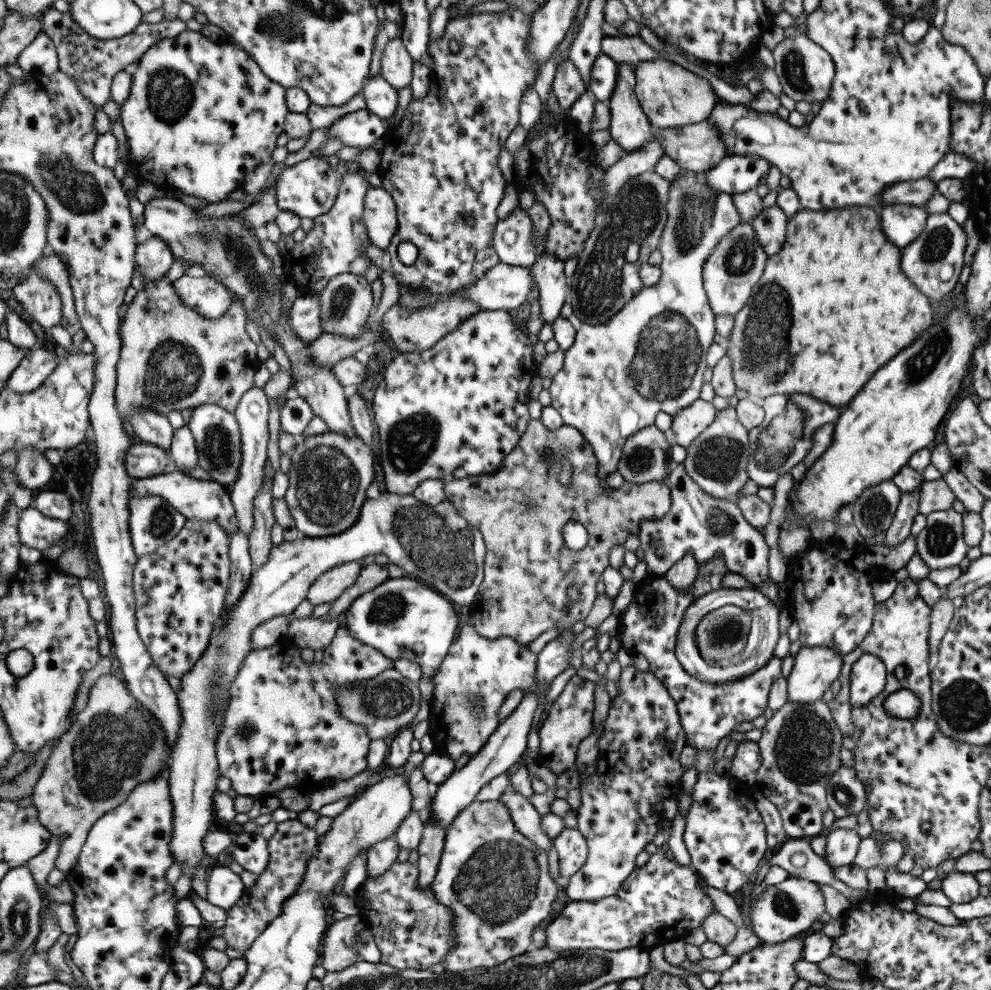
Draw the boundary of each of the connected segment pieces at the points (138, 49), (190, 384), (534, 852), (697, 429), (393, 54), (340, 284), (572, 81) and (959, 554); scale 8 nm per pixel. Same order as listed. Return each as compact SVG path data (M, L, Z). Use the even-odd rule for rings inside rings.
M51 7L43 14L44 33L48 34L55 42L59 54L59 67L61 72L67 73L73 80L79 82L79 89L91 103L102 106L112 101L112 82L117 74L121 74L129 66L135 66L143 59L144 54L152 46L164 38L179 36L187 30L185 20L178 18L169 21L162 20L158 23L143 22L128 35L121 38L103 40L91 36L84 28L72 19L70 11L59 12Z
M161 280L147 282L135 300L124 309L122 315L122 351L118 364L116 386L117 408L132 429L130 416L136 408L148 408L166 415L171 410L184 414L204 404L218 404L234 412L245 392L255 386L255 372L261 368L257 358L257 343L247 334L247 319L244 300L237 298L221 318L209 319L189 308L177 294L174 283Z
M499 798L489 801L473 801L455 818L446 832L444 851L436 879L431 888L437 900L451 907L456 914L454 931L455 948L443 959L446 971L461 973L476 968L491 968L506 960L525 954L534 948L532 934L537 926L553 912L559 886L549 876L547 852L525 836L513 821L509 807Z
M701 399L694 400L689 406L676 412L671 419L668 434L672 437L672 442L683 448L701 432L704 431L714 419L717 410Z
M393 38L382 50L381 76L397 91L412 84L415 72L415 60L405 48L401 38Z
M344 272L334 276L320 293L322 300L322 327L325 333L343 335L345 338L359 338L369 314L375 309L375 298L369 282L362 274Z
M565 58L556 69L556 76L552 84L553 93L561 110L571 110L572 107L584 96L587 83L581 77L581 70L577 69L575 62Z
M952 508L936 510L925 515L926 524L915 537L916 554L923 559L929 570L943 570L959 566L969 548L962 536L961 515Z

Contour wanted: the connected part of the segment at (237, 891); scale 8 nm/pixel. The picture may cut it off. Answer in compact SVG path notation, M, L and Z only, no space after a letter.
M212 865L207 874L207 900L226 912L247 893L242 876L224 865Z

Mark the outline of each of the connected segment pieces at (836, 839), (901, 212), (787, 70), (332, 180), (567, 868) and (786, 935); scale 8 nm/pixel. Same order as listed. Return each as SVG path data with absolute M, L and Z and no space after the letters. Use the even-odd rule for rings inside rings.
M836 828L836 830L824 832L825 848L824 861L830 868L847 866L853 860L857 852L861 838L853 828Z
M907 204L885 206L878 212L883 236L900 249L919 236L927 215L924 206Z
M798 34L784 39L776 44L771 50L773 54L773 72L779 79L781 92L795 102L820 102L829 96L831 82L834 76L834 65L829 57L818 44L809 40L804 34Z
M311 157L295 166L285 168L276 184L277 205L280 211L297 213L301 218L315 219L329 213L340 195L335 176L334 161L325 157Z
M565 827L565 830L552 838L560 858L560 874L571 878L587 862L589 845L585 835L578 828Z
M791 876L777 884L765 887L756 896L756 899L750 901L750 906L743 905L743 908L748 908L748 914L745 915L749 920L749 925L755 936L761 940L761 944L765 945L787 942L789 939L797 936L799 932L803 932L803 930L809 928L814 920L825 918L826 909L823 893L818 883Z

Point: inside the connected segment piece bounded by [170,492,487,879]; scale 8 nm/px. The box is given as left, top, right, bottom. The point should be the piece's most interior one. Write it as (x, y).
(437, 545)

